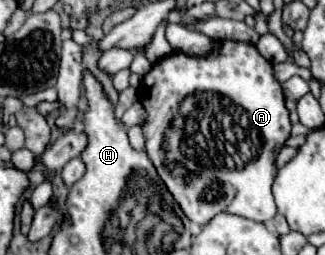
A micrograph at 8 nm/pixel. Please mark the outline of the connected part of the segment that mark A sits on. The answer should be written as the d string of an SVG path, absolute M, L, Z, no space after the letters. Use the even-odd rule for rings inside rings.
M225 39L225 41L219 41L219 45L217 45L211 53L207 53L205 57L181 55L181 53L173 53L173 55L165 57L163 61L155 63L155 65L151 67L151 71L143 77L141 87L139 87L139 101L141 101L141 105L143 105L145 111L147 111L147 121L143 123L145 151L147 151L149 159L153 161L153 165L155 165L155 169L157 169L157 175L159 175L159 177L163 179L163 183L167 185L169 193L173 195L173 199L181 205L183 213L185 213L193 223L205 225L209 219L213 219L213 217L215 217L217 213L221 213L221 211L235 213L235 215L241 215L241 217L247 217L247 219L253 219L253 221L261 221L261 223L273 219L273 215L277 213L275 201L273 201L273 195L271 195L271 183L273 183L275 171L277 171L277 167L275 167L273 163L275 163L275 155L277 155L279 147L285 143L285 139L287 139L289 133L291 133L291 121L289 121L289 109L285 107L285 97L283 97L283 93L281 93L281 85L279 85L279 81L277 81L275 75L273 75L273 63L267 61L267 59L257 51L257 47L255 47L253 43L227 41L227 39ZM175 111L177 111L177 115L179 115L179 111L181 111L181 117L191 117L191 137L185 139L185 141L187 141L185 147L183 147L183 145L177 147L177 149L181 149L181 153L175 153L175 155L171 157L171 153L169 153L167 149L163 149L163 131L165 131L165 141L167 141L167 133L169 133L167 123L171 123L171 119L177 117Z

